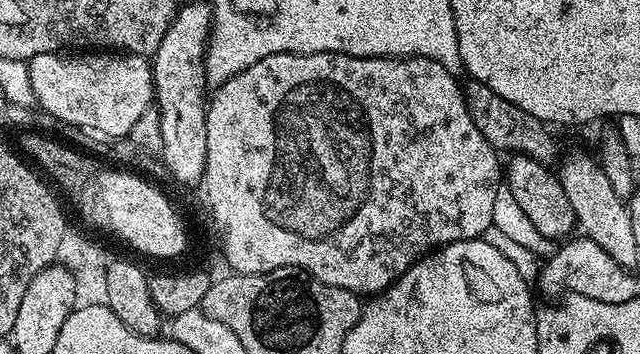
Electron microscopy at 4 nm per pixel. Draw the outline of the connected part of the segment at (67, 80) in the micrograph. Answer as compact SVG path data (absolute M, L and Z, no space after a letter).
M59 52L57 54L41 54L40 56L29 59L28 65L30 67L32 88L35 90L35 96L37 98L37 105L43 111L50 113L60 121L66 121L68 124L79 126L80 129L93 132L95 135L108 138L127 137L131 128L136 124L136 120L140 120L140 116L144 116L144 112L151 109L152 103L155 101L154 71L151 63L143 55L127 54L125 52L78 52L75 54L78 54L75 58L65 58L67 55Z

